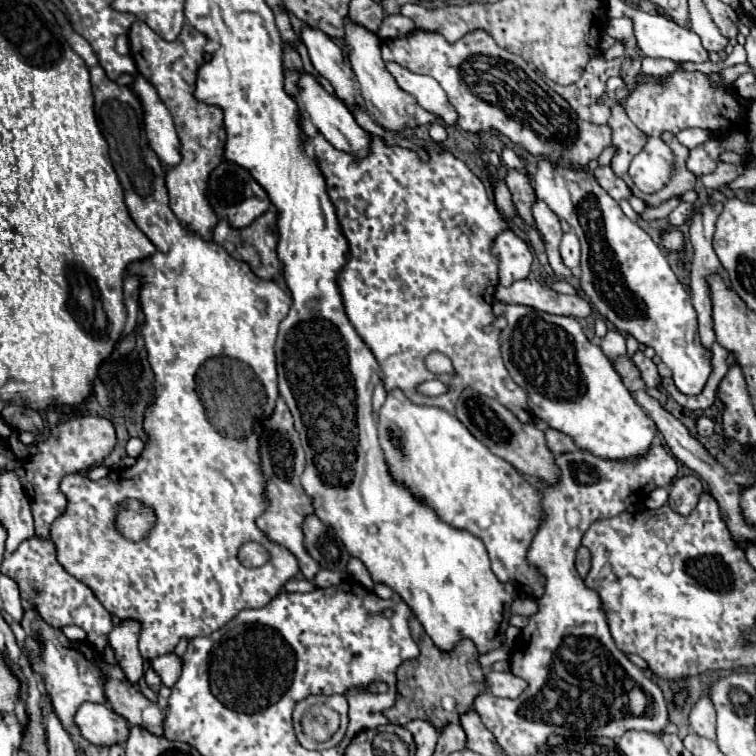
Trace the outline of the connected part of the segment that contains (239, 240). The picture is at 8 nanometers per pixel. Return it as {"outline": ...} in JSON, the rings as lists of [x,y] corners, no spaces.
{"outline":[[[270,207],[264,215],[260,215],[252,225],[248,225],[244,229],[232,229],[226,223],[226,219],[220,219],[216,229],[214,229],[214,241],[218,245],[222,245],[234,259],[240,259],[240,261],[244,259],[258,277],[274,281],[280,275],[280,269],[282,269],[280,259],[276,255],[276,245],[278,245],[278,225],[276,225],[276,221],[278,221],[278,211],[274,207]]]}

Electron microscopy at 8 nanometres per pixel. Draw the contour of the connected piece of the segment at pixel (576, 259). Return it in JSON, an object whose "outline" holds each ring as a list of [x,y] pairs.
{"outline":[[[574,231],[564,233],[562,243],[560,243],[560,253],[562,253],[562,261],[568,269],[576,269],[580,265],[580,243],[578,243],[578,237],[574,235]]]}

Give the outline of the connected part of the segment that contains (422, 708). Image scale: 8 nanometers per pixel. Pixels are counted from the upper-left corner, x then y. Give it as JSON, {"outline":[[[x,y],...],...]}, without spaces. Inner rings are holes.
{"outline":[[[410,617],[410,631],[412,637],[418,639],[420,655],[418,659],[404,661],[398,667],[398,697],[396,705],[386,711],[386,717],[390,719],[390,723],[396,725],[404,725],[412,719],[424,719],[430,721],[430,725],[434,725],[440,733],[446,725],[460,723],[460,715],[466,713],[466,709],[474,711],[474,697],[478,697],[478,693],[484,691],[486,675],[478,663],[478,651],[472,641],[464,639],[460,645],[456,645],[454,651],[444,653],[438,651],[438,647],[426,635],[420,621],[414,617]]]}

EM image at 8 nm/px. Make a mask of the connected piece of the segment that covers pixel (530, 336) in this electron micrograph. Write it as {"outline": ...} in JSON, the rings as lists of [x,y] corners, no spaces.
{"outline":[[[496,301],[492,311],[496,317],[504,317],[508,321],[508,327],[500,331],[502,359],[512,379],[526,389],[528,405],[538,419],[546,421],[552,429],[570,435],[580,449],[588,449],[604,459],[638,457],[648,451],[656,435],[654,421],[650,421],[642,407],[632,399],[630,391],[622,385],[622,377],[618,377],[618,371],[610,365],[610,359],[600,347],[590,343],[576,317],[558,317],[526,305],[510,305],[502,301]]]}

